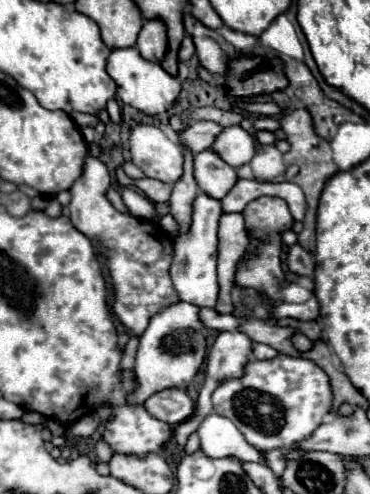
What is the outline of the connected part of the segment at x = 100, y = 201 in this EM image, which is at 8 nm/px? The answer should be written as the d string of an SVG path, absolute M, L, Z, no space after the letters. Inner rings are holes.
M87 157L85 173L71 187L71 223L89 239L97 239L99 253L107 257L107 267L113 281L115 303L111 309L115 317L139 337L149 325L149 319L161 311L161 307L169 307L179 301L169 277L169 265L173 261L173 239L159 223L147 219L143 221L117 211L105 197L109 185L111 175L107 167L99 159Z

